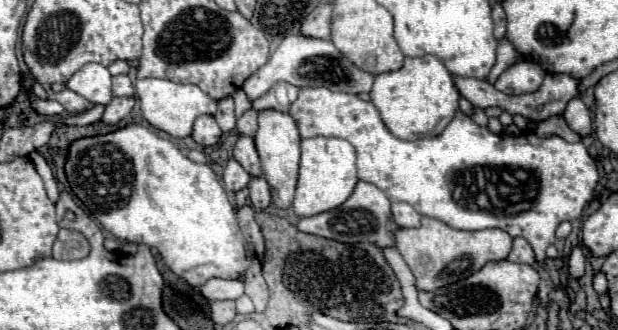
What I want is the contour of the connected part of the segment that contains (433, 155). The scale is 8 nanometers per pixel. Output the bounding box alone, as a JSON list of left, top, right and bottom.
[290,87,600,263]

